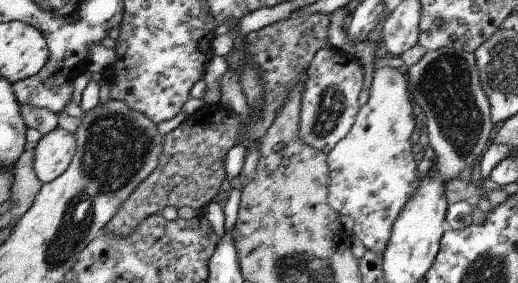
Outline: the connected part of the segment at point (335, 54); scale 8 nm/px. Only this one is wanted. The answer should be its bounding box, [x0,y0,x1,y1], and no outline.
[299,47,365,154]

